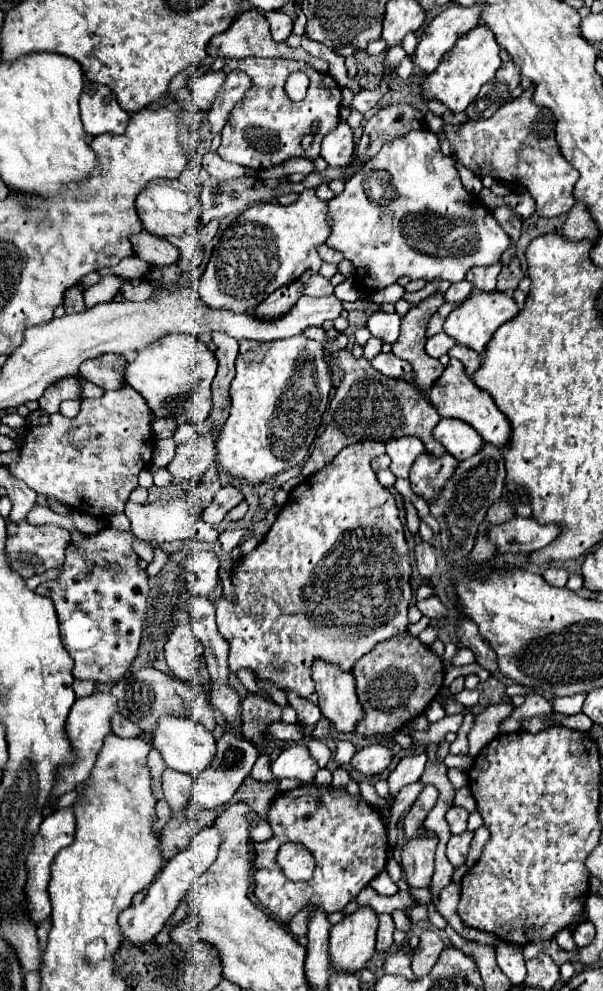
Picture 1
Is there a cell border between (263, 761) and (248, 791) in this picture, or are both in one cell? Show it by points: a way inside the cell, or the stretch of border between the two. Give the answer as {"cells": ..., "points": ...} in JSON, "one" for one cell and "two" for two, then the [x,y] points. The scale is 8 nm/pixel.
{"cells":"two","points":[[251,774],[251,777],[253,777],[253,779],[258,779],[259,781],[264,782],[272,781],[276,778]]}

